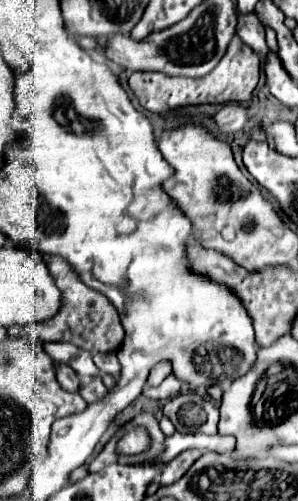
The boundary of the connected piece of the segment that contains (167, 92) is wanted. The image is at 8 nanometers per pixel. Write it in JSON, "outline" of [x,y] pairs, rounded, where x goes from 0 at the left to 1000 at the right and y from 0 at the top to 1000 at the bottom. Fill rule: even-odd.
{"outline":[[[779,74],[758,110],[732,126],[732,134],[678,158],[631,154],[564,154],[550,146],[483,146],[456,142],[436,150],[436,178],[463,194],[470,210],[497,222],[557,226],[577,218],[604,218],[624,210],[678,210],[678,206],[832,206],[846,198],[846,182],[866,170],[872,154],[872,114],[859,114],[852,98],[805,86],[805,74]]]}

